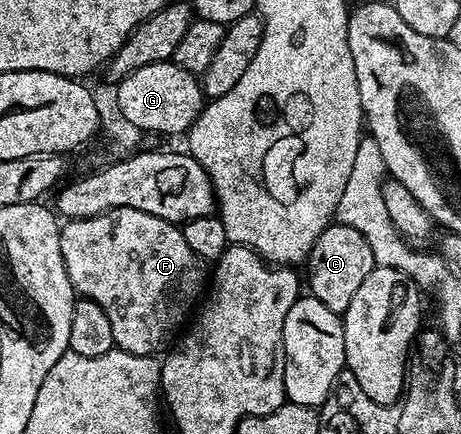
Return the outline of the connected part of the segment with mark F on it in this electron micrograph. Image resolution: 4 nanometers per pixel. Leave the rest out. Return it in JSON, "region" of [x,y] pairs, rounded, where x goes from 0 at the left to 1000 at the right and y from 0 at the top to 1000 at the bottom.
{"region":[[[247,479],[213,498],[141,509],[130,523],[130,569],[156,666],[174,687],[204,691],[230,719],[252,797],[299,820],[345,818],[345,806],[354,809],[393,767],[447,659],[445,606],[403,562],[393,523],[325,498],[325,488],[299,488],[299,479]]]}

